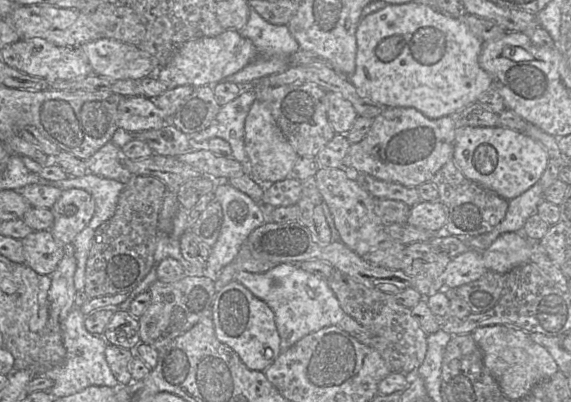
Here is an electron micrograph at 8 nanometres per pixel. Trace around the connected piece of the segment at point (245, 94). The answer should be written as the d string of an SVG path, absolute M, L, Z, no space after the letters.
M242 90L240 95L224 106L203 131L189 135L192 148L204 147L212 138L221 138L229 143L232 158L244 165L248 172L249 158L245 151L245 120L253 102L258 99L258 90Z

